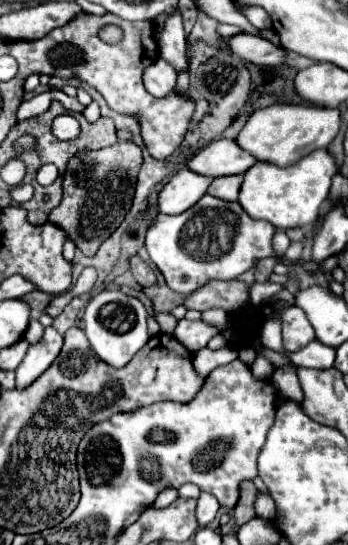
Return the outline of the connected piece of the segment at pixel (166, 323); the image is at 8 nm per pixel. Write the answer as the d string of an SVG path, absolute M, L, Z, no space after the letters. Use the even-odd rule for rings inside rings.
M156 314L156 318L158 318L158 324L160 324L162 332L166 332L166 334L172 334L174 332L174 328L178 324L178 318L176 316L172 316L172 314Z

